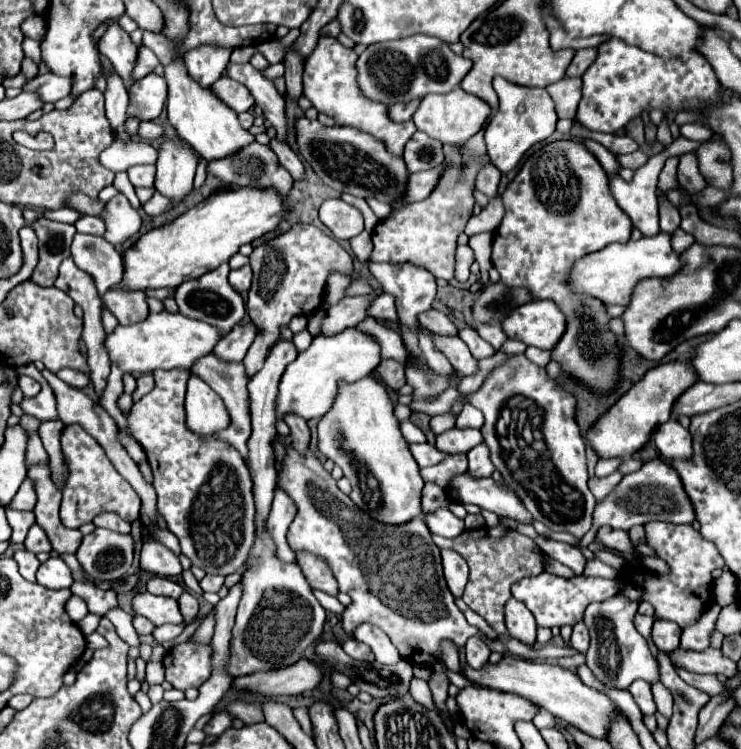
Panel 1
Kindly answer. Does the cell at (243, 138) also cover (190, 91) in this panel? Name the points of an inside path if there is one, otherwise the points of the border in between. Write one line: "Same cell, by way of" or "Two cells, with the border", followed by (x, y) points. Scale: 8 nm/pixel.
Same cell, by way of (232, 138)

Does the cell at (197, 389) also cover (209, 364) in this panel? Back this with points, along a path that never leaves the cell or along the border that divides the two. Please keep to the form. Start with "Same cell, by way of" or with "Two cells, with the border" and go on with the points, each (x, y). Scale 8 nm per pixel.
Two cells, with the border (191, 374), (197, 375), (200, 379), (206, 381), (222, 397), (226, 409), (230, 412), (230, 428), (213, 434), (213, 436)

